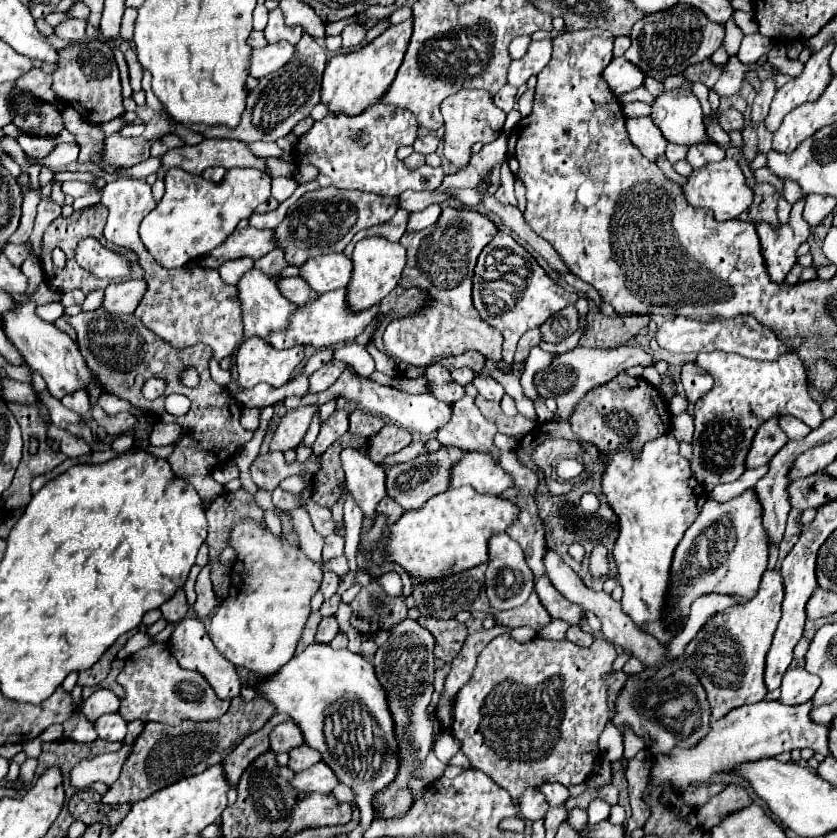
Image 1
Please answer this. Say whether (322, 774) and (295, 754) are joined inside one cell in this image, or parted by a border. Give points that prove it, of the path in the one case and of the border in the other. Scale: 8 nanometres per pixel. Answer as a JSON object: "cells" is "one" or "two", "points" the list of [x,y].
{"cells":"two","points":[[296,773],[301,773],[302,771],[306,771],[306,769],[311,769],[314,765],[316,765],[316,763],[319,763],[321,760],[323,760]]}

